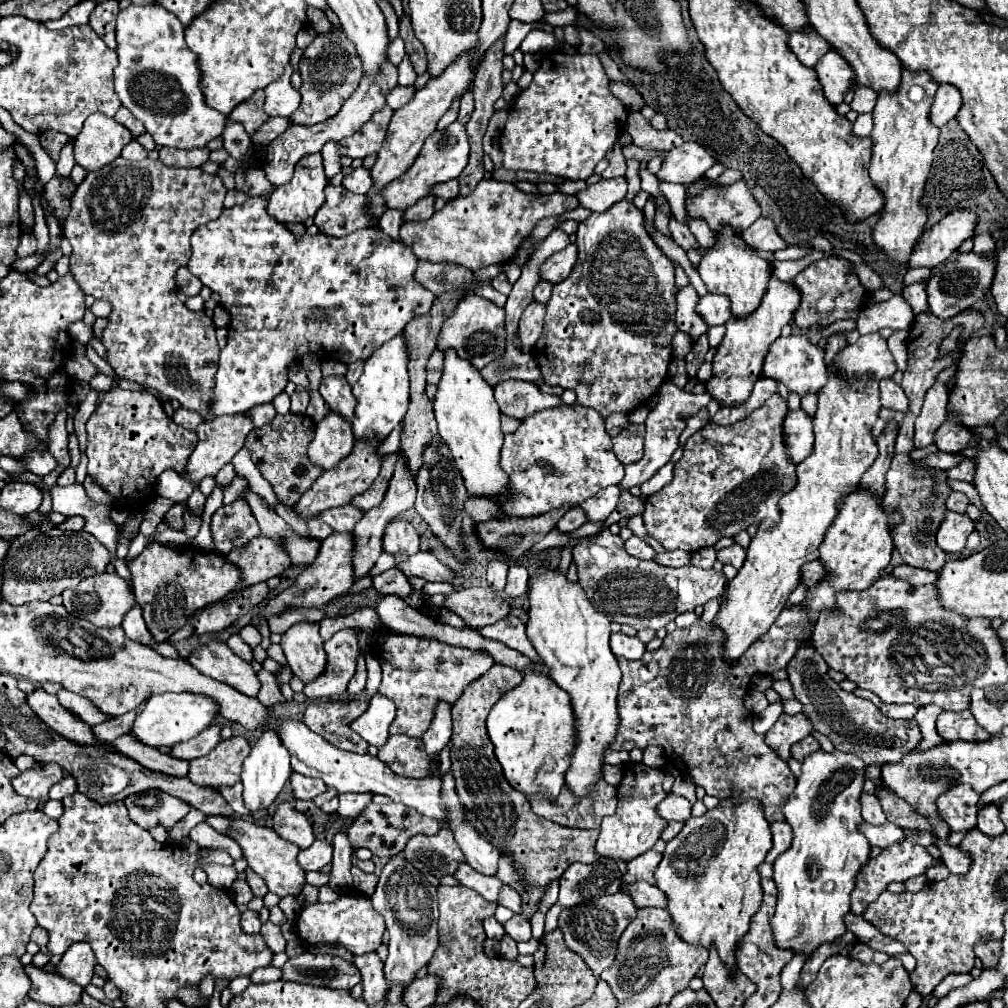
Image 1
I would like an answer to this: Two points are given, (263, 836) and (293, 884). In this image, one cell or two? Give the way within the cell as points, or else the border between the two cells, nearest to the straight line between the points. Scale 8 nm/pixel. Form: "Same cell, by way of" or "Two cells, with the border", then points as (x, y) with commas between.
Same cell, by way of (273, 858)

